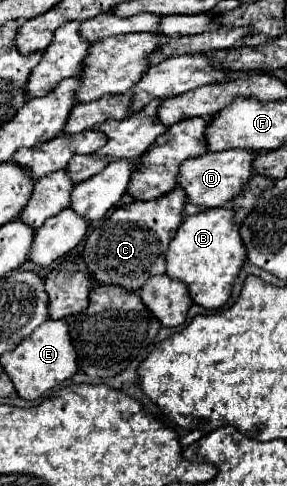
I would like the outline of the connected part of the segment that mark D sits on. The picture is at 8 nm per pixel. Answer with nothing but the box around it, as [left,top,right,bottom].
[177,149,255,207]

